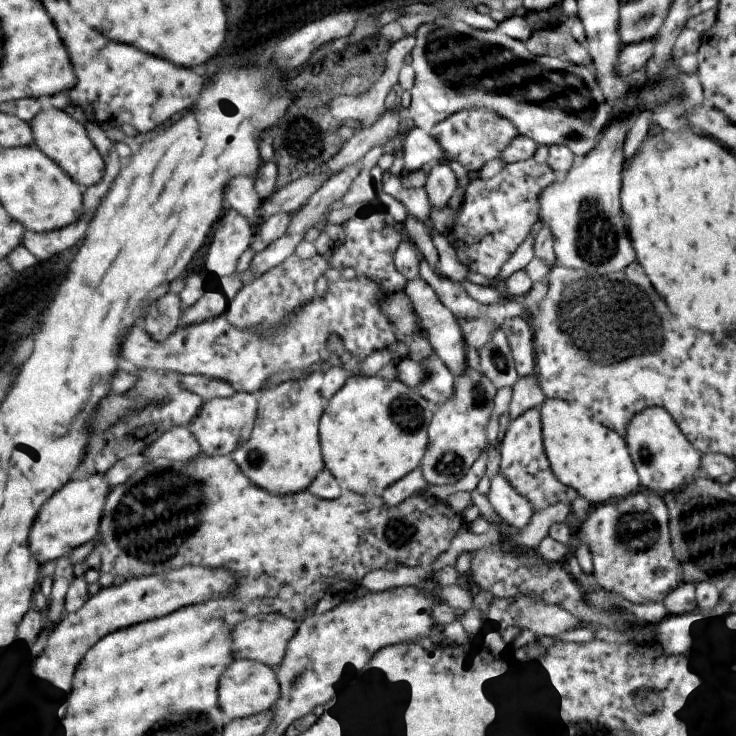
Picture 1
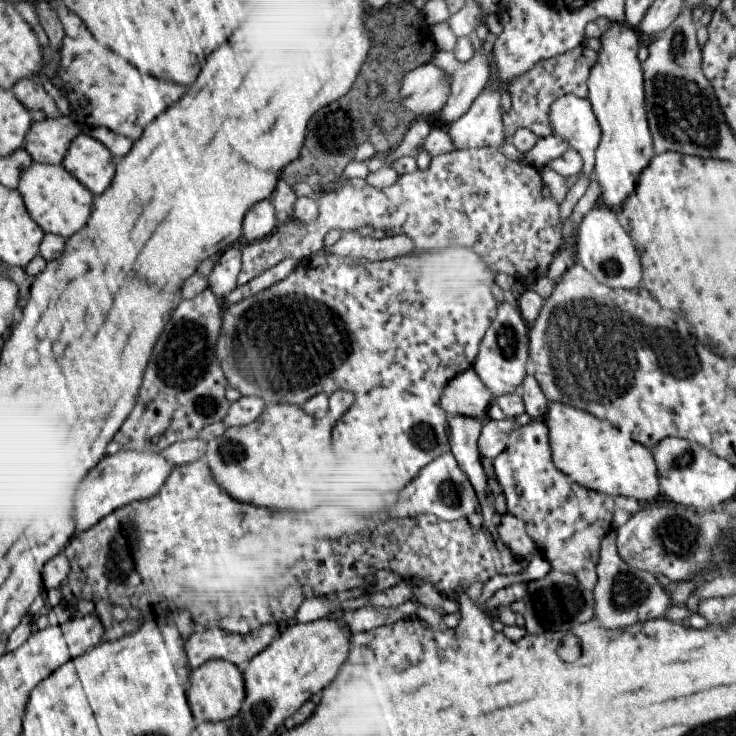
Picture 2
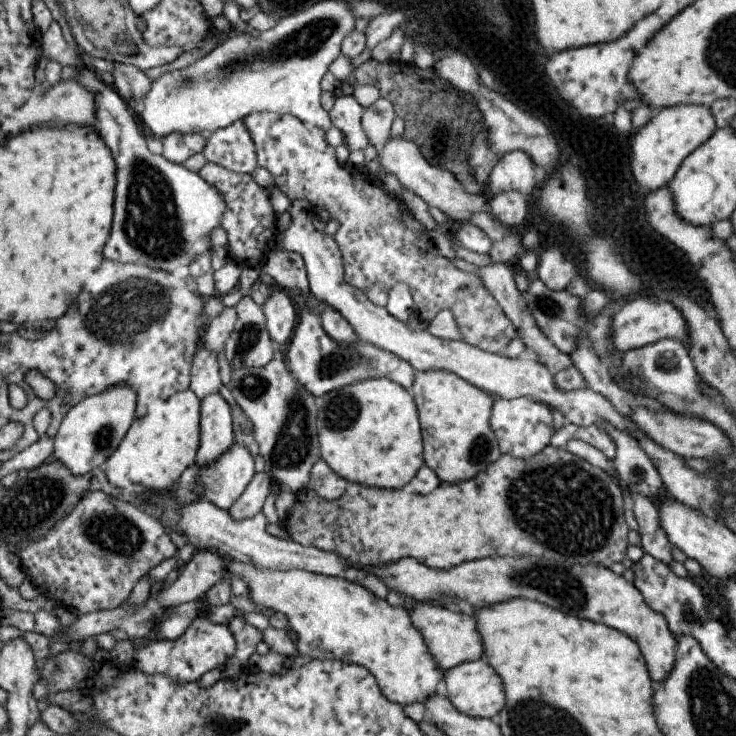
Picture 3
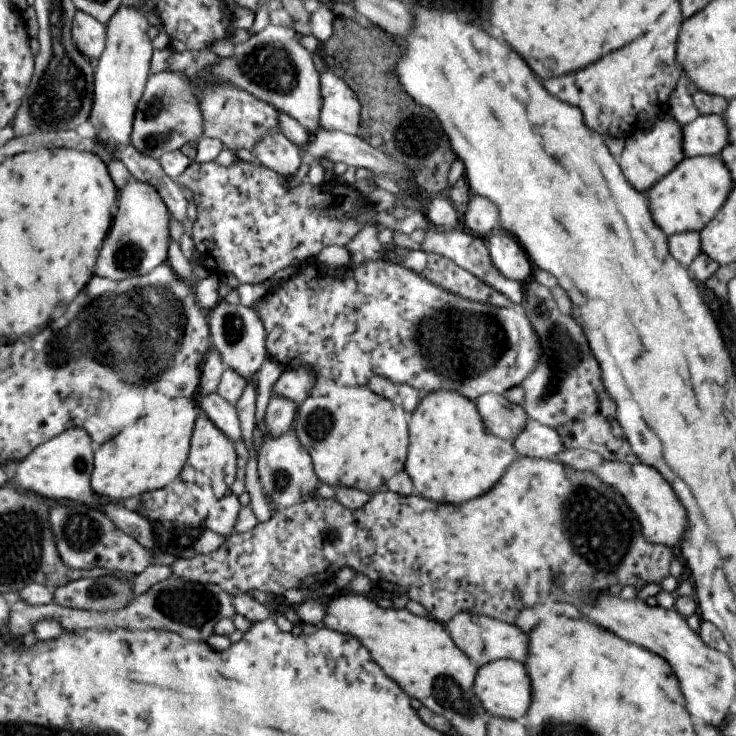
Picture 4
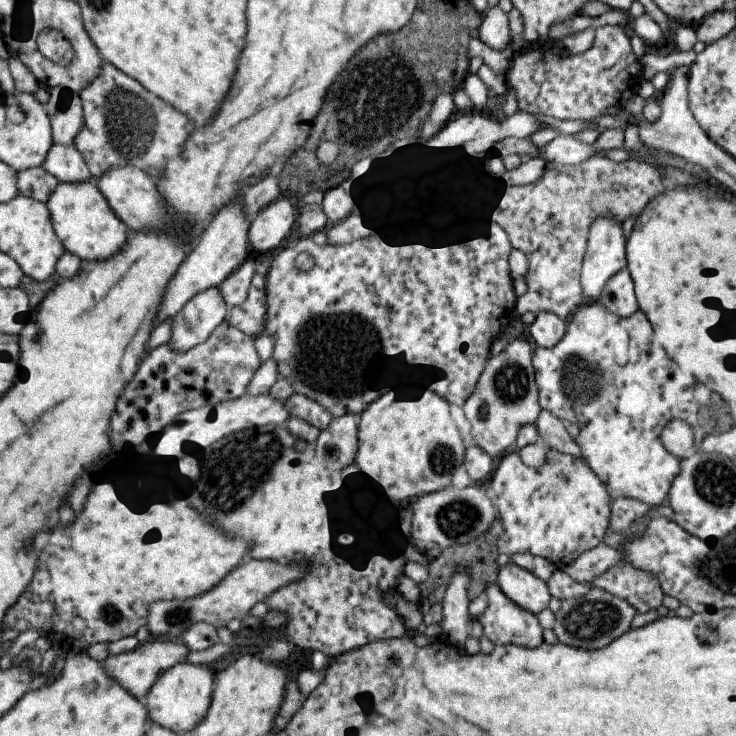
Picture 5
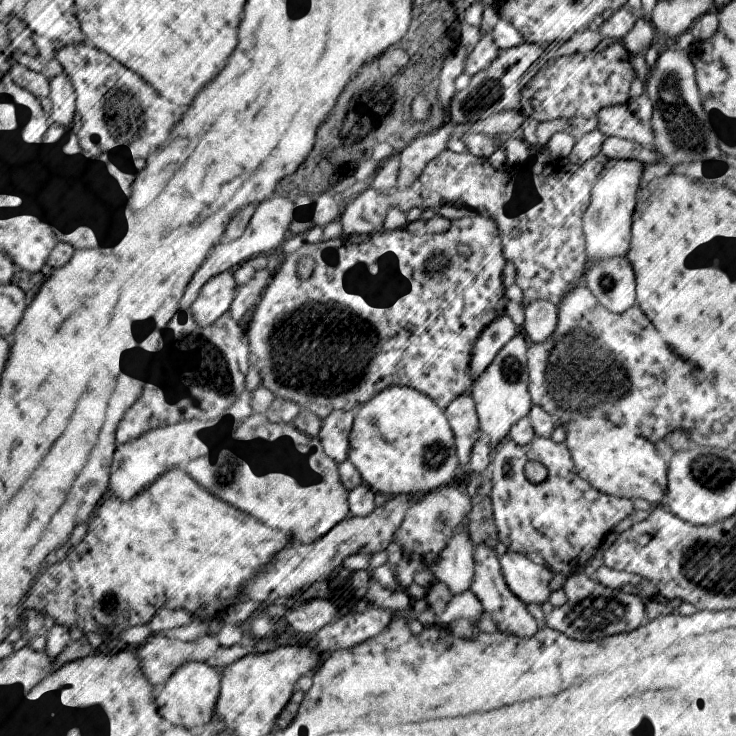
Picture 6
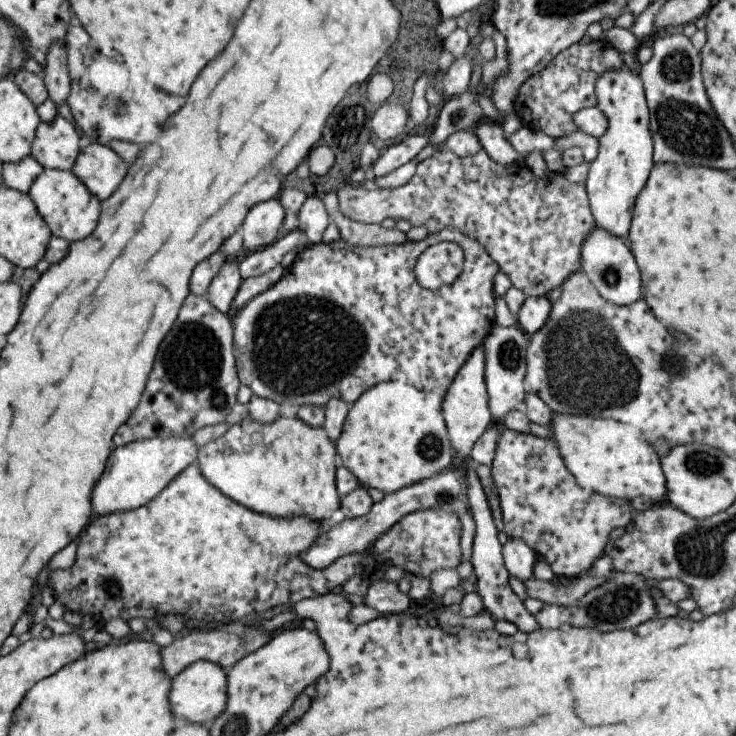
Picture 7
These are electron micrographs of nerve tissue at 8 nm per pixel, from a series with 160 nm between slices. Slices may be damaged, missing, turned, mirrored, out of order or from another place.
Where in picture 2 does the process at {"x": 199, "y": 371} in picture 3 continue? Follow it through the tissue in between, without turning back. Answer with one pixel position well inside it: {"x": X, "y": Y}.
{"x": 493, "y": 439}

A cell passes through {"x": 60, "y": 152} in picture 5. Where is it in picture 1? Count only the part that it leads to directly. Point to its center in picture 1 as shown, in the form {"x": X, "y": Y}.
{"x": 8, "y": 131}

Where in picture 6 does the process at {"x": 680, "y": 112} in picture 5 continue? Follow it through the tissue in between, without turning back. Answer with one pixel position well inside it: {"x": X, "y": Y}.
{"x": 615, "y": 122}

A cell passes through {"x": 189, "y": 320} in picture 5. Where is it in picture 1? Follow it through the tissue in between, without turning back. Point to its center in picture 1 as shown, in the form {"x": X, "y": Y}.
{"x": 234, "y": 235}

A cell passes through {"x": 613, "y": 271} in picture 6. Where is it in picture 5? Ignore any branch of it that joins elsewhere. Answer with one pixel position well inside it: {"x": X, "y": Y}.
{"x": 618, "y": 295}

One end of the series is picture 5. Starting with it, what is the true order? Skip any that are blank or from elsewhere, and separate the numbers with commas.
5, 6, 7, 2, 4, 1, 3

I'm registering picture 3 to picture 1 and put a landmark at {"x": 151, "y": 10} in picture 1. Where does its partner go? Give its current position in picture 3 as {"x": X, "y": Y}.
{"x": 584, "y": 10}

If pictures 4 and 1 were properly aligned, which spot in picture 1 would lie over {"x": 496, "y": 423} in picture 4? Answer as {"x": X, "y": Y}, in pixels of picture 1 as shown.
{"x": 239, "y": 423}

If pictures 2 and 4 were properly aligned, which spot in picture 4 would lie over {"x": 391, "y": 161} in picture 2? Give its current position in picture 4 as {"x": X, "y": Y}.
{"x": 344, "y": 161}

